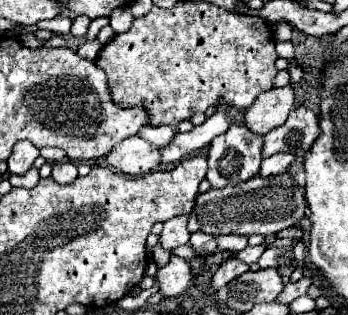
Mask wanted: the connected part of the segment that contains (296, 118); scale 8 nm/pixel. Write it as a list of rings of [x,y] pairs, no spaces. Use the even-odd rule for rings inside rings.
[[[297,106],[289,112],[285,124],[265,134],[263,158],[273,156],[275,152],[293,152],[297,158],[303,158],[317,136],[319,136],[317,114],[305,106]]]

